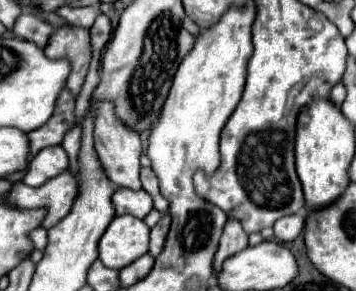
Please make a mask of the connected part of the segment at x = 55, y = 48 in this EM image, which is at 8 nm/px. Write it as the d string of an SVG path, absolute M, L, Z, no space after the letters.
M65 26L55 30L49 38L49 44L45 46L45 56L51 60L59 60L59 58L69 60L71 72L65 88L69 88L73 98L77 98L91 62L89 30L81 30L75 26Z

